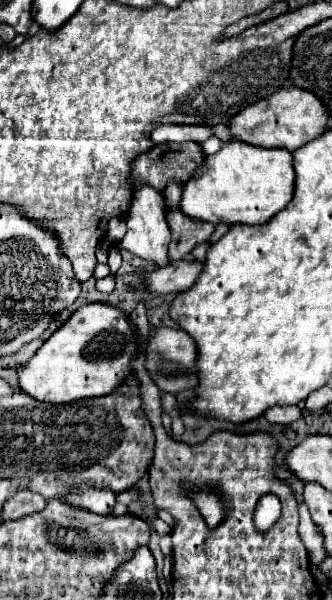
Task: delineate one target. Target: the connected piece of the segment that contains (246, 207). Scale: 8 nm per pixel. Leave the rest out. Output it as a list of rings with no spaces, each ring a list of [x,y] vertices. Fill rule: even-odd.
[[[240,141],[224,143],[222,149],[210,157],[204,159],[204,165],[196,169],[196,173],[186,181],[180,211],[190,217],[204,223],[218,225],[220,221],[226,225],[262,225],[272,215],[276,215],[290,199],[294,189],[294,165],[292,165],[292,153],[286,149],[264,149],[254,147]]]

